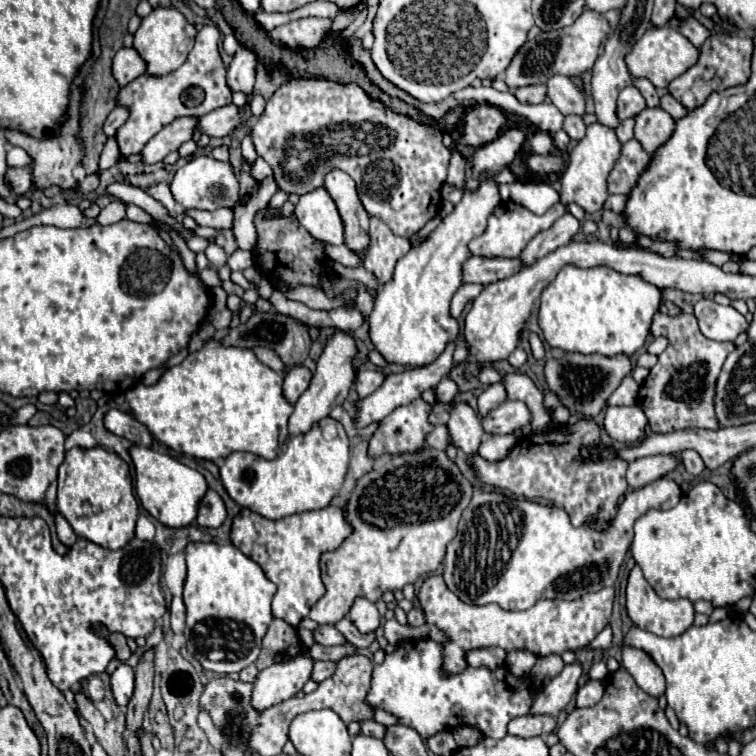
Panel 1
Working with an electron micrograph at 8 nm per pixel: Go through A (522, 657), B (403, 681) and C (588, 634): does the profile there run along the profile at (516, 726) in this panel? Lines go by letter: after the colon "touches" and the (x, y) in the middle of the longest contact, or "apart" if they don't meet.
A: apart
B: touches (514, 718)
C: apart

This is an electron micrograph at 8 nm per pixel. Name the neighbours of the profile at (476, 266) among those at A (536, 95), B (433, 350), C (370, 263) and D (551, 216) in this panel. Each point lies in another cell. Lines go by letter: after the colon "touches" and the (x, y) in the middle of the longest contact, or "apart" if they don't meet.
A: apart
B: touches (462, 268)
C: apart
D: touches (495, 256)

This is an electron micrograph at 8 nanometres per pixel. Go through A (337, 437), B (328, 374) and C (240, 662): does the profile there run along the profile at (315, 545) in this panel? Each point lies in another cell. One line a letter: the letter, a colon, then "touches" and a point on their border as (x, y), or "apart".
A: touches (282, 517)
B: apart
C: touches (263, 573)

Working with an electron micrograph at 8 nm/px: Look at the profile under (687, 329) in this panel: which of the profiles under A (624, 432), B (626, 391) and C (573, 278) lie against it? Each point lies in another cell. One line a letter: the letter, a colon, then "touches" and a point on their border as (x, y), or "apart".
A: touches (644, 414)
B: touches (637, 394)
C: touches (651, 321)

